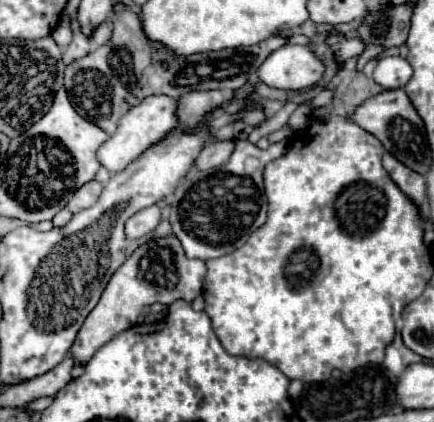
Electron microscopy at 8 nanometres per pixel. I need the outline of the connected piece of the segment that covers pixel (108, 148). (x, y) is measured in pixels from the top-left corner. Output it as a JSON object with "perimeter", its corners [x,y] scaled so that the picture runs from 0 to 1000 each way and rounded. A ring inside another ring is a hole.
{"perimeter":[[[343,227],[325,246],[306,251],[270,294],[270,313],[224,355],[224,379],[233,393],[242,393],[256,412],[279,408],[293,398],[297,384],[306,384],[339,346],[366,336],[385,313],[408,303],[408,275],[403,275],[408,242],[385,227]]]}

